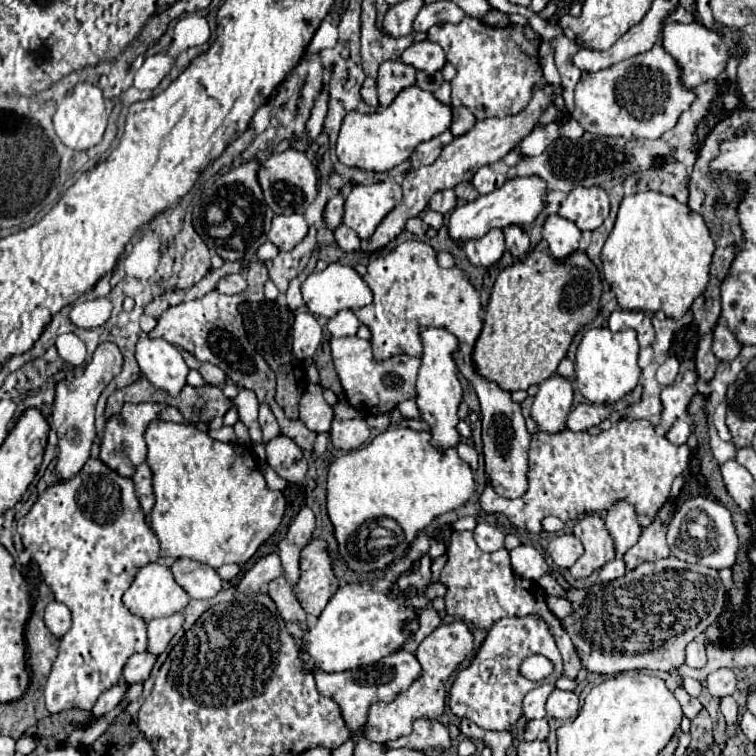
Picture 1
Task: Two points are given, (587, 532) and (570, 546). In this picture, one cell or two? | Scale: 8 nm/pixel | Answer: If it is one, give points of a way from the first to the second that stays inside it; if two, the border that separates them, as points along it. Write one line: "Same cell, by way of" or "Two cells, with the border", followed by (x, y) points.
Two cells, with the border (567, 571), (576, 564), (584, 553), (582, 542), (573, 533)

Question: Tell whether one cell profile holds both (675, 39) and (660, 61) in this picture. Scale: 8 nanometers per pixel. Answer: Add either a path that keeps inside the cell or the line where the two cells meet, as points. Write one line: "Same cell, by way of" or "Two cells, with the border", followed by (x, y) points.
Two cells, with the border (661, 39), (664, 50), (679, 64), (683, 87), (693, 89)

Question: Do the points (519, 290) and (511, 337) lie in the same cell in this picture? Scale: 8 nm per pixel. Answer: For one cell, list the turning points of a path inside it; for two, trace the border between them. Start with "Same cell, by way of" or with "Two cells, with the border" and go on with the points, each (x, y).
Same cell, by way of (522, 315)

